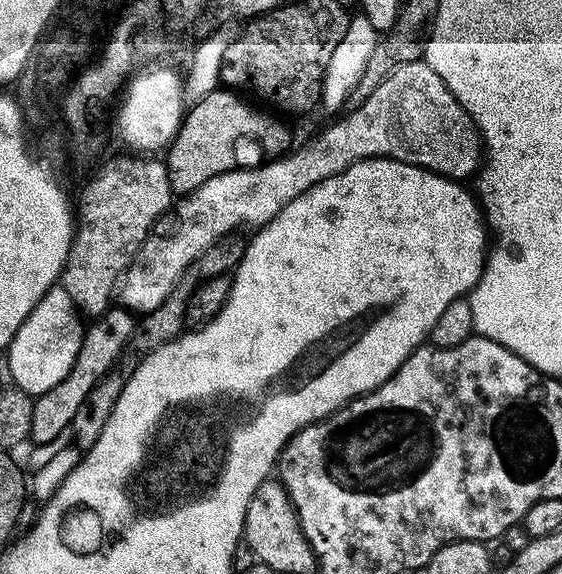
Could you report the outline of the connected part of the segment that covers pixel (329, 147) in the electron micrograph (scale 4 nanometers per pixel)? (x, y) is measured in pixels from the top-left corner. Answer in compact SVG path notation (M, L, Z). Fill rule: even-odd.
M423 59L400 66L387 79L368 94L368 98L358 108L349 109L335 124L330 124L315 140L307 142L303 148L295 147L289 154L269 162L263 162L259 168L238 168L234 172L225 172L212 178L205 186L189 197L184 216L190 220L182 224L178 232L171 236L151 235L142 243L130 267L126 269L120 281L120 300L129 311L135 314L145 314L156 310L173 288L178 287L178 279L198 255L208 250L220 237L229 235L239 223L261 226L267 224L288 202L292 202L300 194L304 194L321 180L340 174L357 160L371 160L373 156L383 156L389 160L399 160L405 164L415 164L417 168L427 168L449 180L466 182L479 171L484 160L484 145L482 135L478 133L478 125L466 113L464 106L456 102L452 90L440 78L436 71Z

